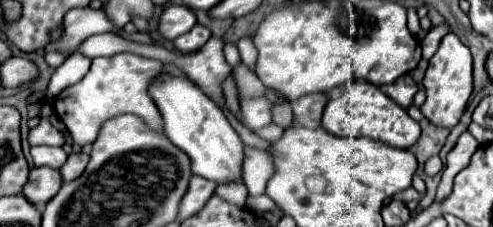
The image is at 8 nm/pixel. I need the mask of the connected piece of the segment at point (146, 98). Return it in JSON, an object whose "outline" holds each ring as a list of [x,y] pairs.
{"outline":[[[114,54],[94,58],[90,72],[82,78],[82,82],[60,92],[60,96],[54,100],[54,110],[70,130],[74,144],[80,148],[96,140],[102,122],[120,114],[134,114],[142,118],[150,130],[164,134],[164,118],[148,94],[152,82],[160,78],[160,74],[164,74],[164,66],[154,58],[144,58],[136,54]]]}

